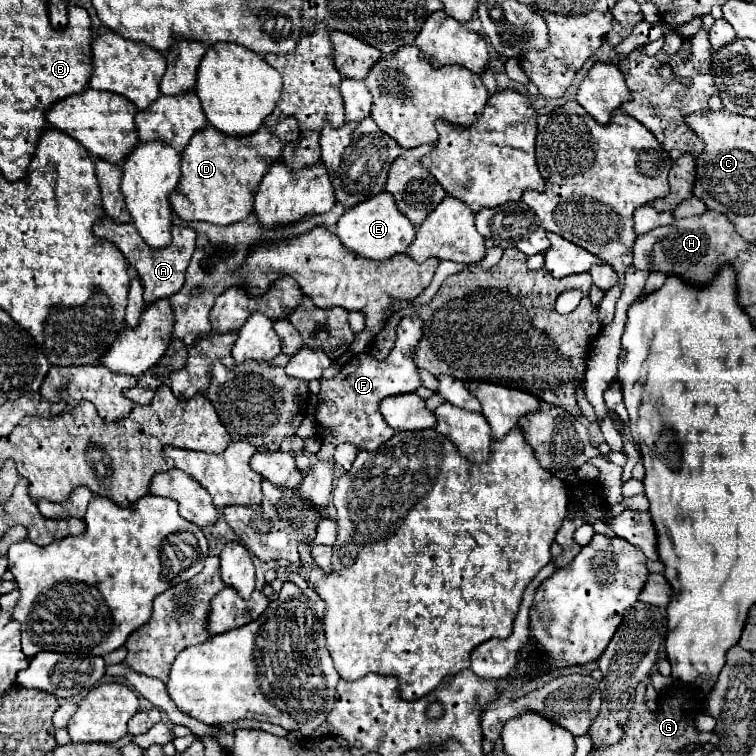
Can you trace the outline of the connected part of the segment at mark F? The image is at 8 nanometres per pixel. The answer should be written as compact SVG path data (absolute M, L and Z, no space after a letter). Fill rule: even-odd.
M416 316L402 318L396 328L396 334L398 334L396 344L384 360L376 360L368 352L360 352L342 366L338 376L330 380L322 380L320 396L318 396L320 402L316 410L316 420L318 420L316 436L320 440L326 440L330 444L352 442L356 444L358 450L376 450L394 434L394 430L382 418L378 404L386 396L406 394L420 388L418 368L410 352L416 348L418 340L422 338L422 320Z

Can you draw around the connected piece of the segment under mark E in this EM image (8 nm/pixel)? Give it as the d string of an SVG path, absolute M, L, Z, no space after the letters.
M380 192L380 196L372 196L372 200L364 200L342 214L336 224L336 236L348 250L358 252L364 258L386 260L398 252L406 252L416 236L416 230L412 224L408 224L408 218L398 212L392 194Z

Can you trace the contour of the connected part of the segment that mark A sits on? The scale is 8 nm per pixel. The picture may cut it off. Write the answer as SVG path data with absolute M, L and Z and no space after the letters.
M104 216L100 222L94 224L94 234L98 238L106 238L118 246L118 250L124 254L124 258L138 270L138 276L144 286L144 302L152 304L160 298L166 298L170 294L176 294L184 284L184 272L188 268L188 262L192 258L194 246L196 246L196 232L172 226L172 242L166 248L152 248L148 246L136 232L136 226L132 222L114 222L110 216Z

